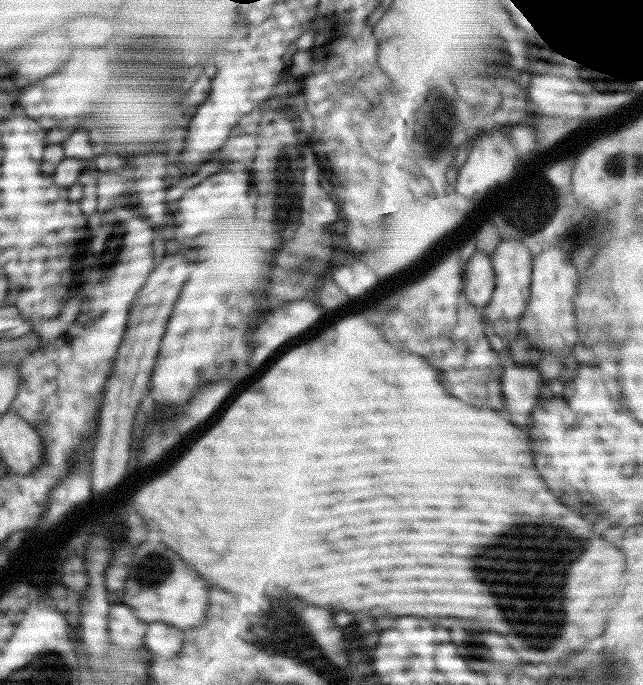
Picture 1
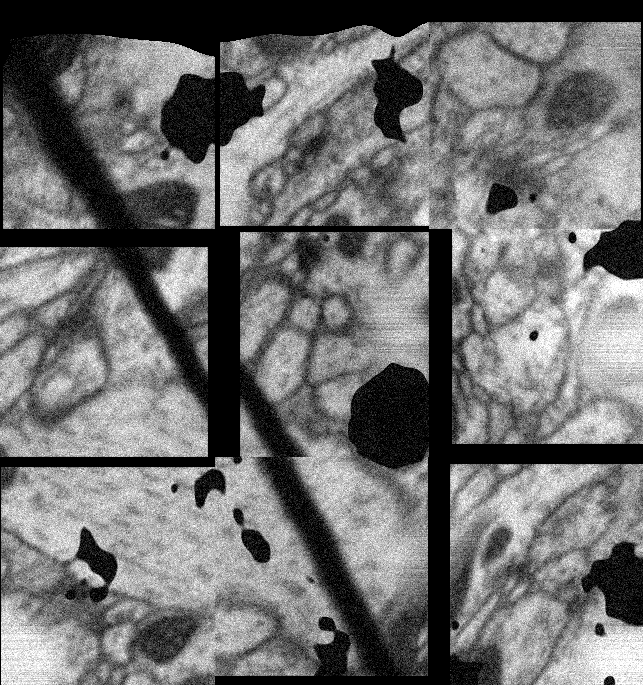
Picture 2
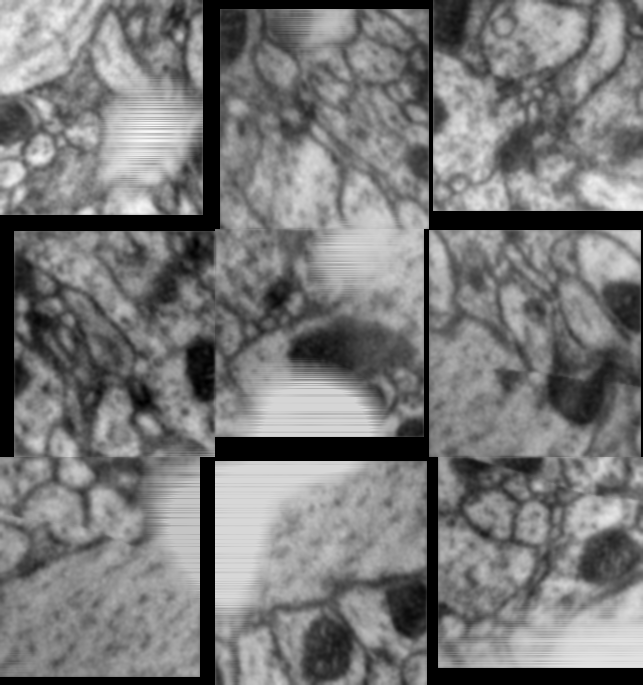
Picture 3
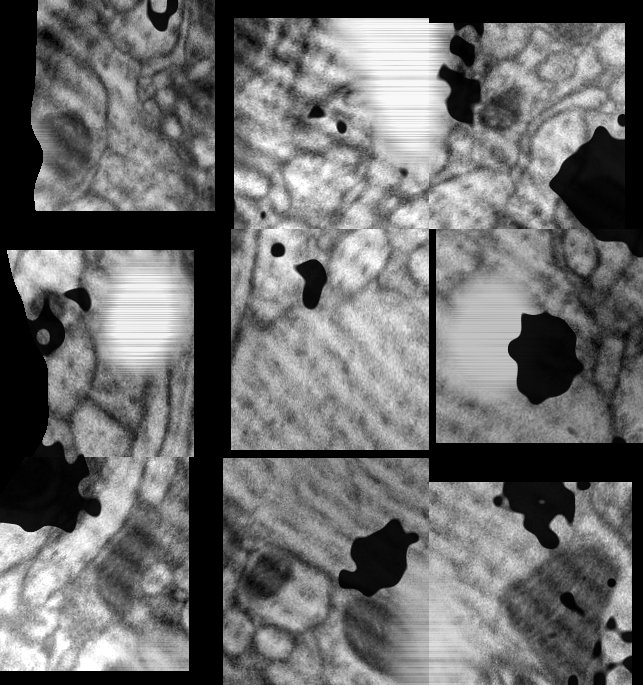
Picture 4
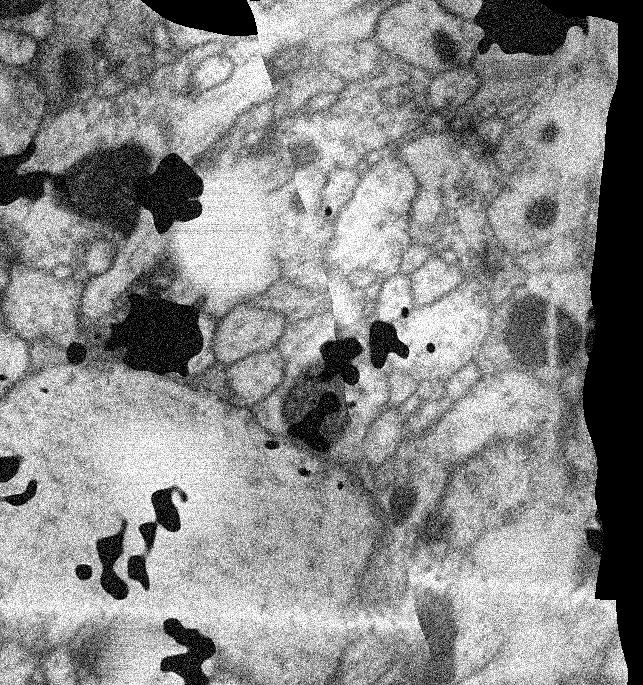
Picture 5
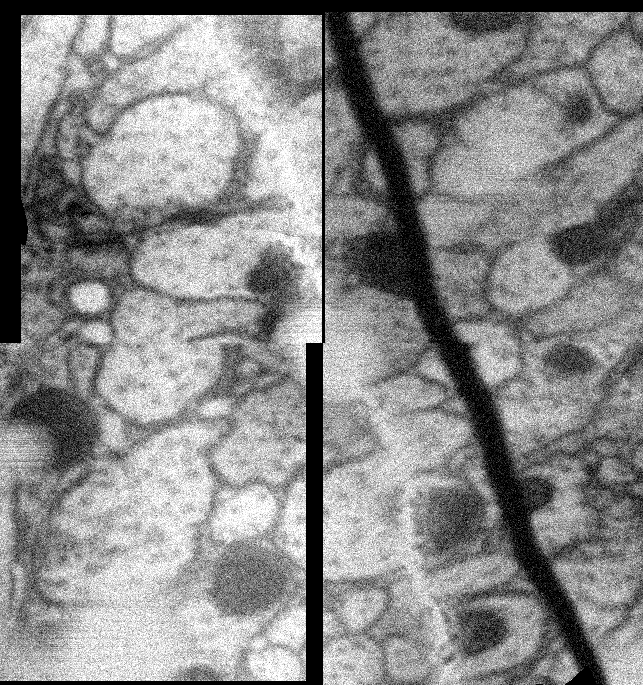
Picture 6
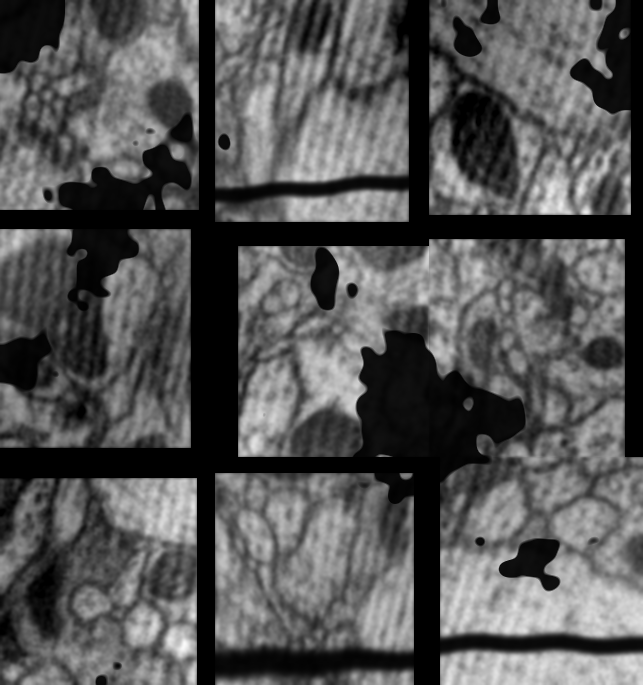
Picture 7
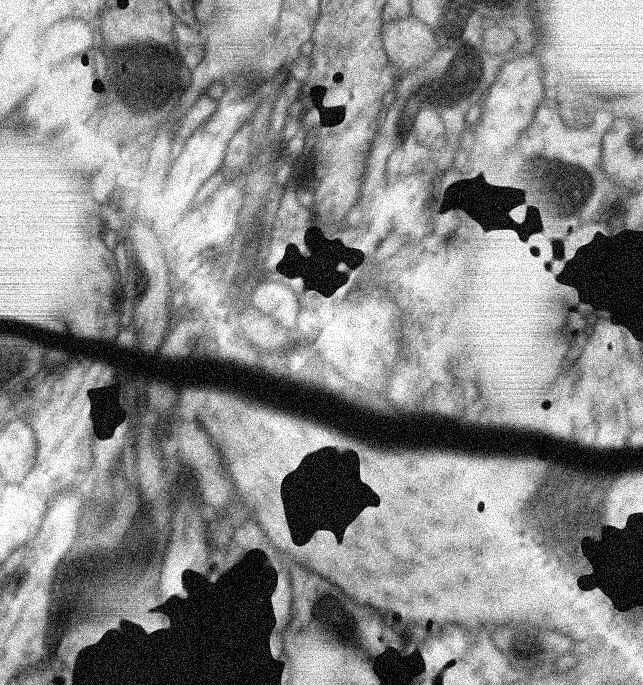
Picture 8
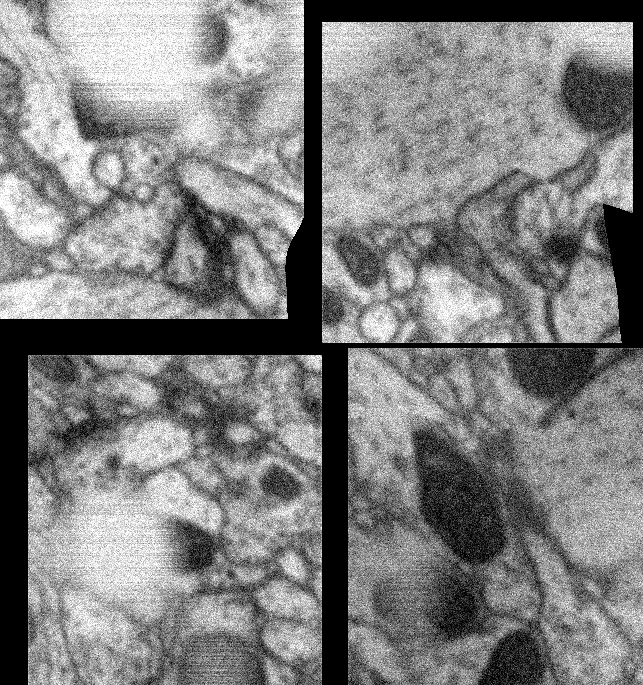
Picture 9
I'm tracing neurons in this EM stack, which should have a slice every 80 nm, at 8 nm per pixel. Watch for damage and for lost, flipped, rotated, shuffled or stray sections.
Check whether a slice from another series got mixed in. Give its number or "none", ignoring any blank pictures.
6

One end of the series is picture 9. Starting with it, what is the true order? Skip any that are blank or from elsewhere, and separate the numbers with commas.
9, 2, 5, 3, 7, 4, 1, 8

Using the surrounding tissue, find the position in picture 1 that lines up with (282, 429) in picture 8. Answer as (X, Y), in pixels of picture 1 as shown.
(216, 494)

